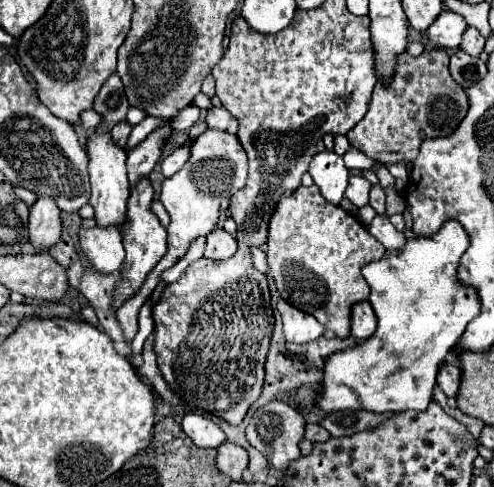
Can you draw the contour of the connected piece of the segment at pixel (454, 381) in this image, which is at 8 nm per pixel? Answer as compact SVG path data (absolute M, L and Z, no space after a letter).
M443 363L443 365L439 367L437 387L439 387L445 395L455 397L455 395L457 395L457 389L459 389L459 381L461 381L461 371L459 371L459 367L449 365L449 363Z

